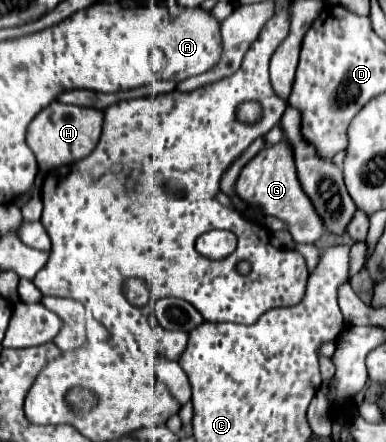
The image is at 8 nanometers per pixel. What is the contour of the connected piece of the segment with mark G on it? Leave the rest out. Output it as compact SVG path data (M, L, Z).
M285 139L271 147L263 147L241 169L241 175L235 183L235 191L245 203L255 203L263 209L265 215L281 219L287 225L287 231L291 233L295 243L315 243L325 231L319 213L315 211L315 207L311 207L311 201L299 187L299 179L295 175L295 161L291 155L291 143L287 143Z

